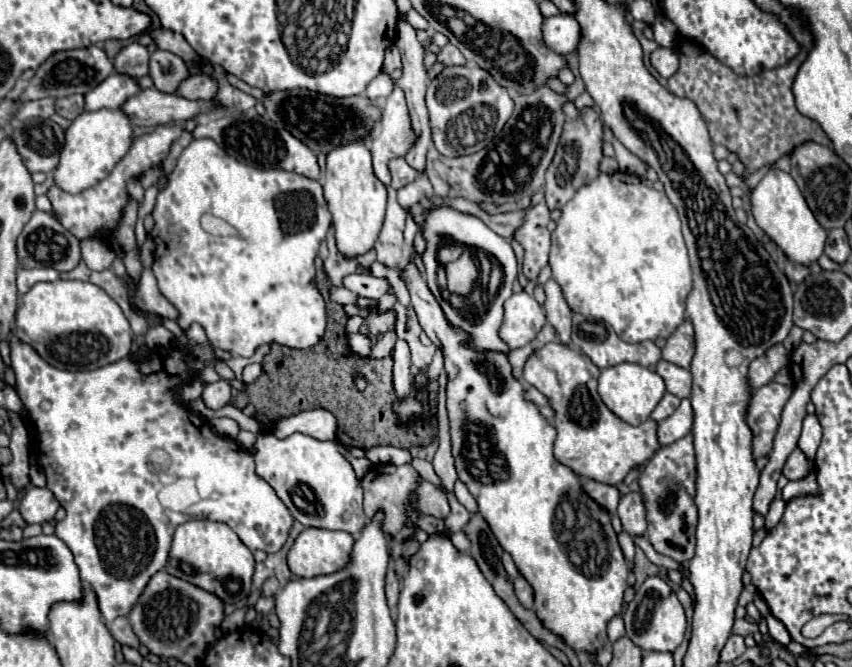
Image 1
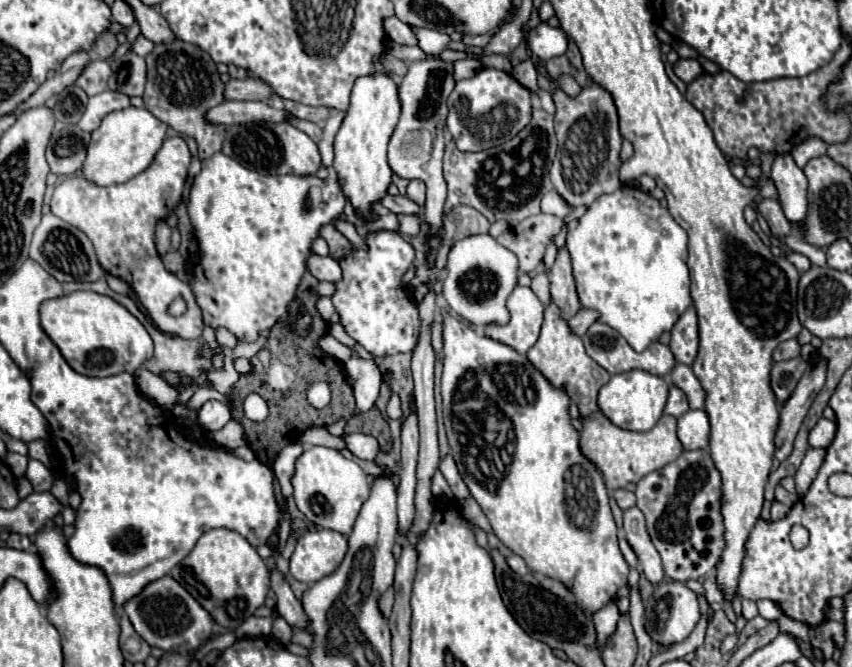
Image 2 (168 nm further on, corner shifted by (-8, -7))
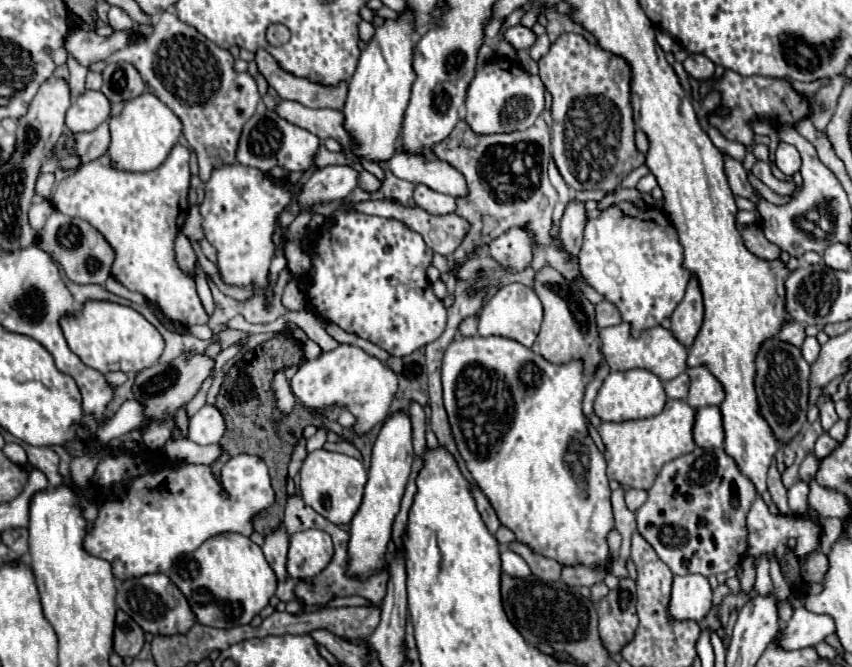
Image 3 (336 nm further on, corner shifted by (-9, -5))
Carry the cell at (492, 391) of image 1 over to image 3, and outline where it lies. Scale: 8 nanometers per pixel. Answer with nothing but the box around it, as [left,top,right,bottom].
[442,337,614,565]

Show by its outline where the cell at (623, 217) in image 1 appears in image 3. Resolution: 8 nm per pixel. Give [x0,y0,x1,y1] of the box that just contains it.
[578,201,690,333]

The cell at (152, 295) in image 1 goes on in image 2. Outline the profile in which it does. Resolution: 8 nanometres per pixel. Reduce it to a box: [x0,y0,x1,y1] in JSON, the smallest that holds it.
[51,137,203,339]

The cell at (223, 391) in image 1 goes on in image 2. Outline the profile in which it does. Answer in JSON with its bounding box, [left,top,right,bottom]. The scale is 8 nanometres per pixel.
[197,401,231,431]

